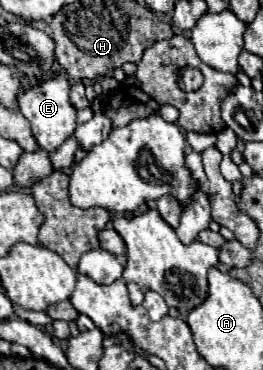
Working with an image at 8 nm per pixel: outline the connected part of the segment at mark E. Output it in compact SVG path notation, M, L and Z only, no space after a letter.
M54 74L52 78L40 82L40 88L26 88L28 92L18 94L18 108L28 122L32 122L32 134L40 148L54 152L76 128L76 108L70 104L70 82L66 74Z

